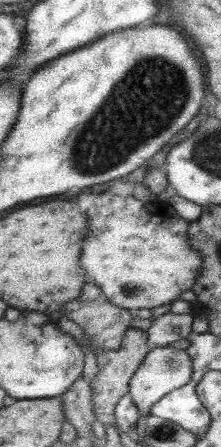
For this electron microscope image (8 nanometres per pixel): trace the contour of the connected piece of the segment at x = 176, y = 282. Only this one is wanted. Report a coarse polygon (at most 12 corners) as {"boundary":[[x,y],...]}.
{"boundary":[[98,194],[86,282],[156,308],[194,287],[189,222],[160,200]]}

